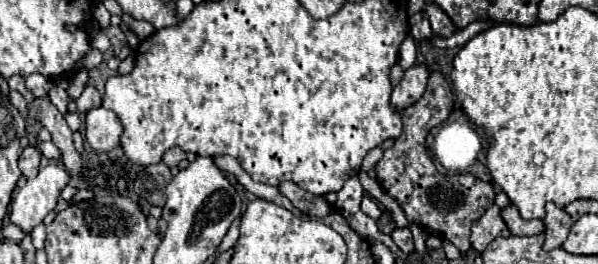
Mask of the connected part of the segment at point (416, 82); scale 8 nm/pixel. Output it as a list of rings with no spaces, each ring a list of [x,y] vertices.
[[[410,67],[404,73],[404,79],[392,91],[392,99],[390,99],[392,107],[402,113],[406,107],[416,103],[426,89],[426,81],[428,81],[426,67]]]

